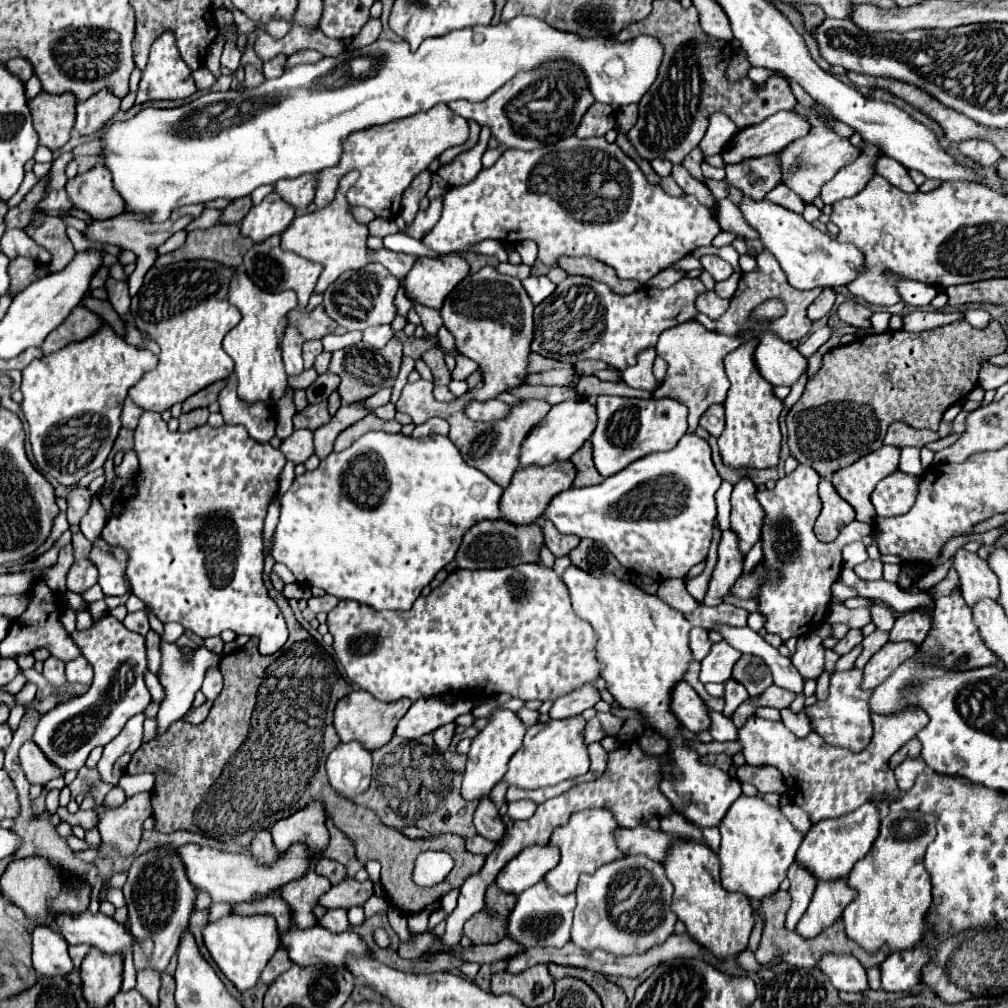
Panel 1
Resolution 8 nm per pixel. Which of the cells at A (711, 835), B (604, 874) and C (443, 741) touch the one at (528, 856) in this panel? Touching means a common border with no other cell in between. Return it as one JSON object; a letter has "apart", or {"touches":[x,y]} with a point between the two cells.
{"A":"apart","B":"apart","C":"apart"}

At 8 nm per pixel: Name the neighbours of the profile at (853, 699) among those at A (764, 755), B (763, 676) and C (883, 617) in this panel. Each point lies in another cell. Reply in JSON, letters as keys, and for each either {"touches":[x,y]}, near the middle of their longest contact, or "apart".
{"A":{"touches":[844,746]},"B":"apart","C":"apart"}

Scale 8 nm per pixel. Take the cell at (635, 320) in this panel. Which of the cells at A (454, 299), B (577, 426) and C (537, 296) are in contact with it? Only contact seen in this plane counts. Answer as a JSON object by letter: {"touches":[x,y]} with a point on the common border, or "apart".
{"A":{"touches":[533,329]},"B":"apart","C":{"touches":[546,297]}}

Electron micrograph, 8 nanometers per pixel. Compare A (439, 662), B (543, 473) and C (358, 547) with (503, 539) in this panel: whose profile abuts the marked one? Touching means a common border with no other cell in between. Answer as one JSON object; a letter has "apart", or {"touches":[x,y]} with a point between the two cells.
{"A":{"touches":[499,568]},"B":{"touches":[517,523]},"C":{"touches":[468,530]}}

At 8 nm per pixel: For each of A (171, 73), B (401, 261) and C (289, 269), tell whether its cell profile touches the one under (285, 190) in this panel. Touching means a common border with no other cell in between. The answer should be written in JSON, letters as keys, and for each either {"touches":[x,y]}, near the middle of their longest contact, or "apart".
{"A":"apart","B":"apart","C":"apart"}

